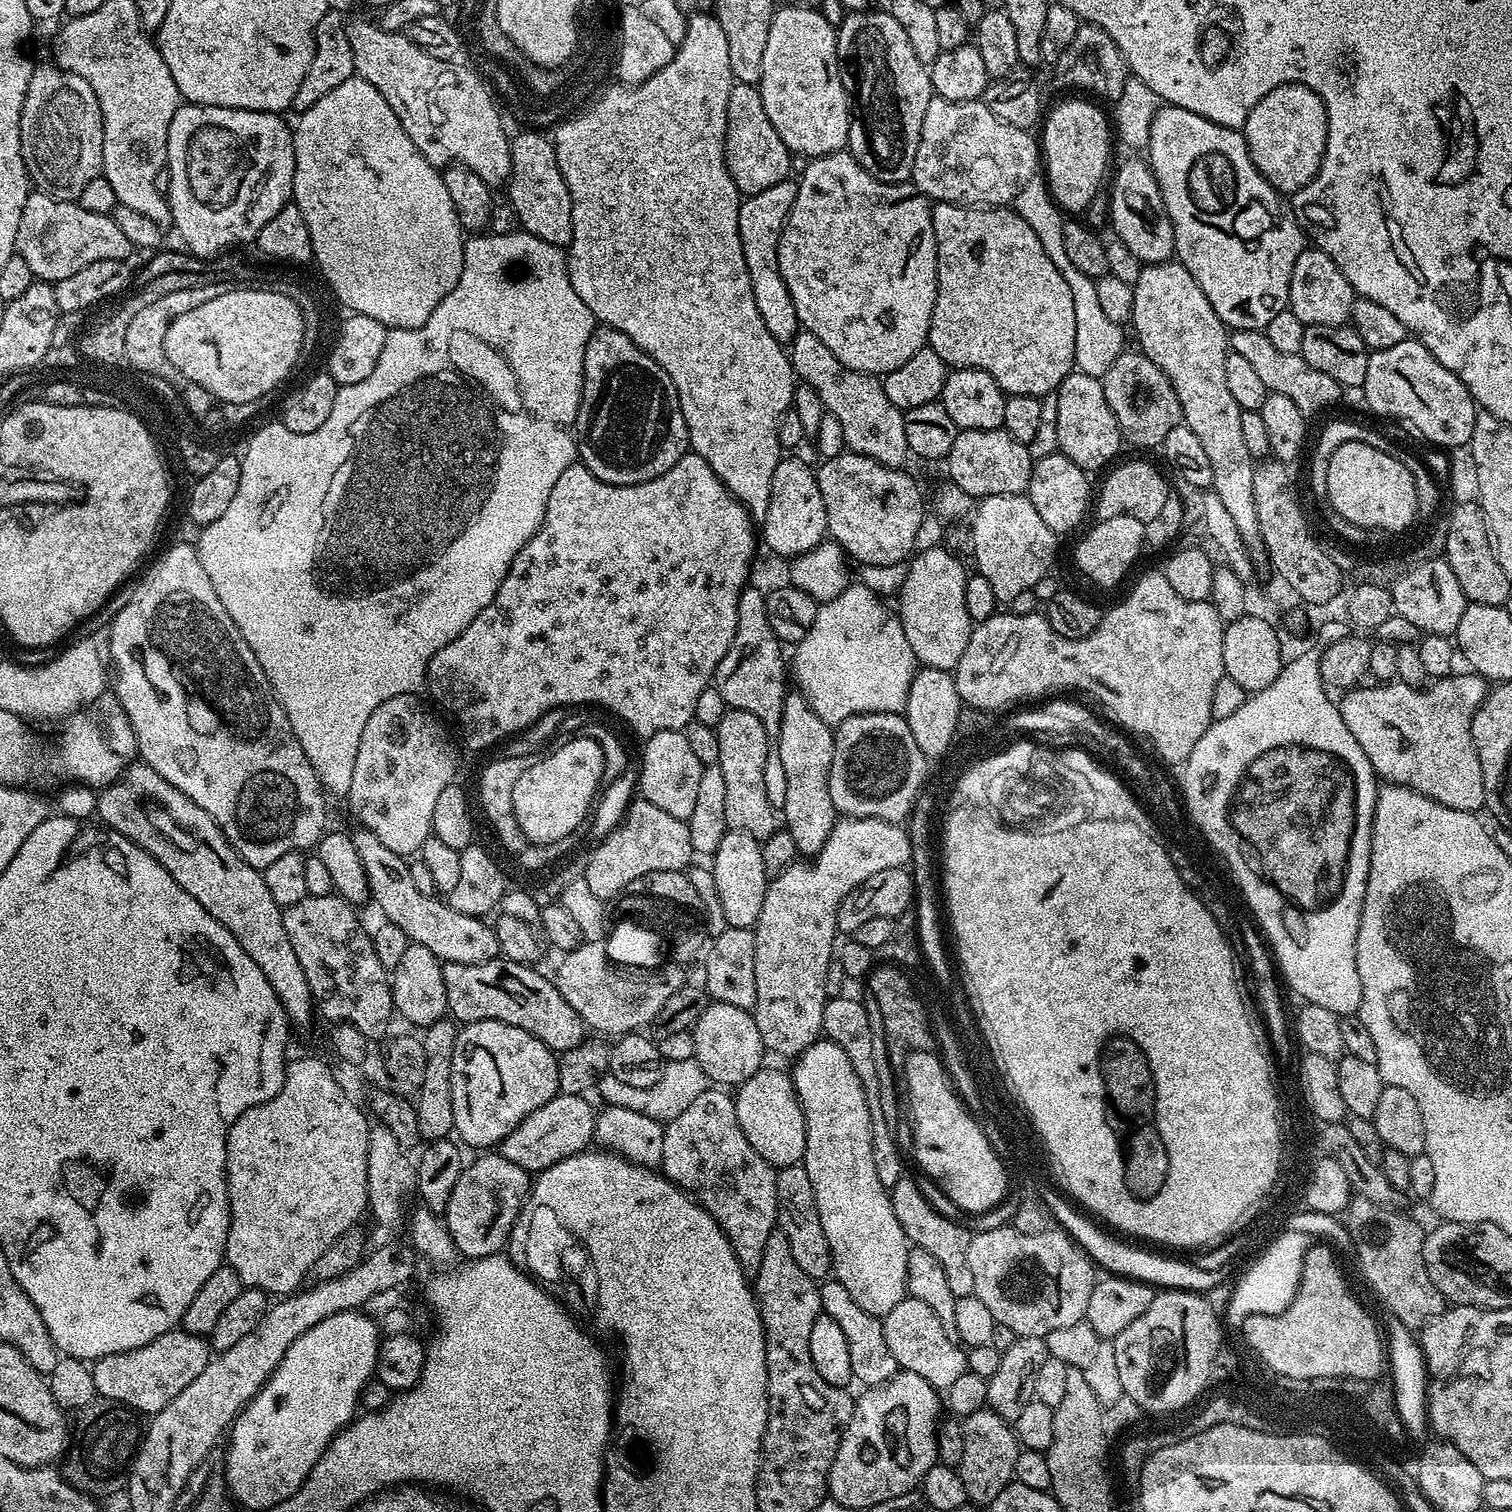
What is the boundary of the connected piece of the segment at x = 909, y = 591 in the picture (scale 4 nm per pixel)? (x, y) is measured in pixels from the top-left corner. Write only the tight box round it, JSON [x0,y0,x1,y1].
[898,546,974,672]

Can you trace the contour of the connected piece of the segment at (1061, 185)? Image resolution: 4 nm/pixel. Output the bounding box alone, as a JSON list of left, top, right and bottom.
[1042,100,1113,214]

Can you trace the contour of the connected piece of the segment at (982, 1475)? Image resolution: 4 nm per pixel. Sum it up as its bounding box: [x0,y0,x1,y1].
[958,1407,1020,1506]

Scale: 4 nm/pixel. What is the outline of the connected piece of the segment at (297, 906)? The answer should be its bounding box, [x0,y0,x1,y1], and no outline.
[282,895,394,1042]

